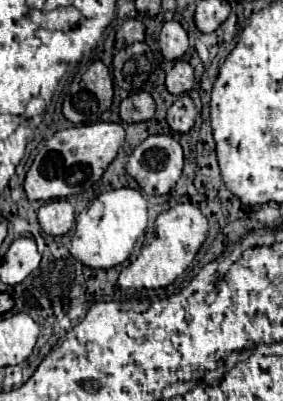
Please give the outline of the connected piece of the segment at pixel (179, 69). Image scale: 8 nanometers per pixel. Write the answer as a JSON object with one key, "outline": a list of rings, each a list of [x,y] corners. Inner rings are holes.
{"outline":[[[178,61],[166,75],[166,89],[172,95],[184,95],[194,85],[194,69],[188,61]]]}

